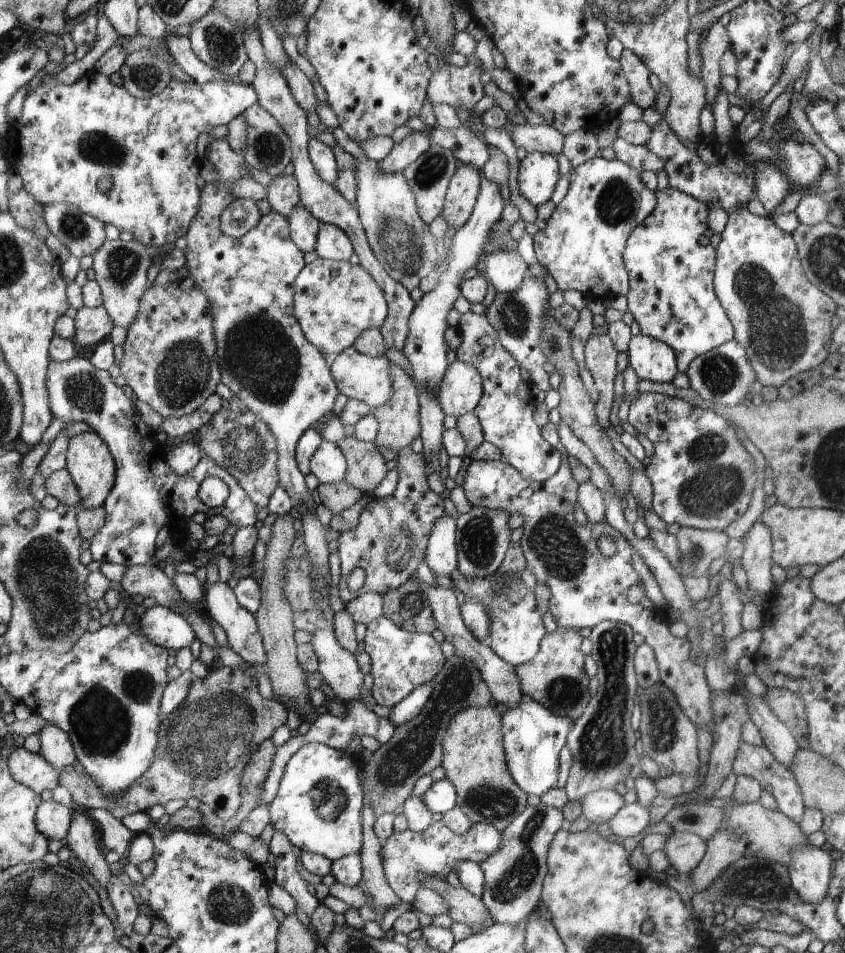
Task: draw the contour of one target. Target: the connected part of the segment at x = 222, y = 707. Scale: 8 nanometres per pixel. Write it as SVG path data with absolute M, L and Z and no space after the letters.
M223 666L210 671L204 680L195 677L182 706L159 727L159 749L151 769L119 798L104 796L88 772L60 774L60 785L70 791L74 807L108 810L122 821L126 815L147 812L155 805L164 807L170 800L196 798L224 821L235 816L241 805L242 774L250 756L280 724L287 724L289 713L282 703L260 696L256 678L248 675L250 667Z

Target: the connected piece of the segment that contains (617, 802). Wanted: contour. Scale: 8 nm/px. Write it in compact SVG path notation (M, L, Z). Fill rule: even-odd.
M601 789L586 794L580 802L582 802L584 818L597 825L608 823L616 812L626 805L624 798L614 789Z

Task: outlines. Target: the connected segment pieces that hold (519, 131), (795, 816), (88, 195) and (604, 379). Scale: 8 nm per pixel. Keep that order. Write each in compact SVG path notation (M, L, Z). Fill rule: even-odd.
M547 123L544 125L512 124L510 136L517 148L522 147L528 153L537 151L558 156L564 147L565 137Z
M740 742L740 748L738 748L735 760L733 772L736 775L754 778L763 790L766 790L776 799L777 806L774 806L775 810L782 812L782 814L788 816L788 818L793 822L796 822L796 824L799 824L802 821L806 810L802 792L798 787L791 770L784 766L784 764L780 764L768 748Z
M91 71L88 72L83 78L80 78L72 85L66 84L44 84L42 83L34 90L30 90L23 104L23 112L20 119L10 125L10 144L14 146L14 154L16 154L16 160L14 160L15 174L20 176L23 180L23 188L26 192L30 192L37 202L40 202L42 206L49 206L58 202L66 202L76 206L80 212L94 216L97 220L100 220L104 225L112 224L119 231L128 231L134 235L134 240L141 243L142 246L152 246L152 250L164 250L164 246L172 244L174 240L186 235L186 226L191 224L198 216L198 202L202 202L200 199L200 188L196 184L196 178L198 178L198 164L196 164L196 138L202 134L202 132L210 133L213 128L220 125L228 125L231 121L235 121L240 114L244 113L244 110L248 109L248 106L256 105L258 102L258 92L251 85L234 84L233 82L208 82L205 84L199 84L196 82L180 82L179 79L172 80L170 85L161 94L156 94L155 97L148 99L135 98L130 92L126 92L127 88L120 88L120 86L114 86L110 82L108 76L100 74L100 72ZM104 176L112 176L112 188L102 192L96 188L98 180L104 178Z
M592 336L584 348L586 368L594 378L595 389L598 393L596 414L599 424L604 430L612 427L610 414L614 406L614 380L619 374L617 366L617 351L610 336Z

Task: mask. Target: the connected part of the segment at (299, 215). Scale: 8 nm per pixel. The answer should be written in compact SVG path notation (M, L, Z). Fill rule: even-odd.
M300 204L288 214L288 218L291 222L291 235L300 250L304 253L314 251L321 223Z

